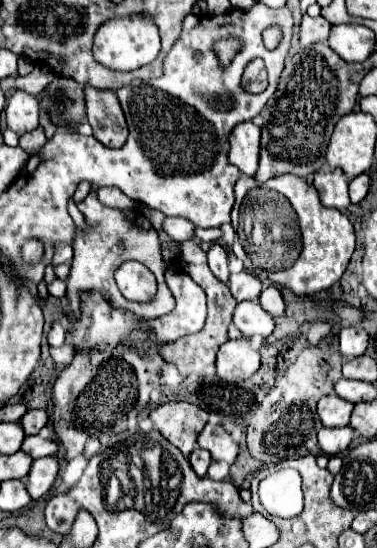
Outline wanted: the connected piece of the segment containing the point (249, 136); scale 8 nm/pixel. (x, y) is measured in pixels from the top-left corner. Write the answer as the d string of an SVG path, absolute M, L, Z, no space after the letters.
M252 121L236 125L230 133L228 161L236 165L242 173L252 177L258 169L258 151L260 151L260 127L256 127Z

